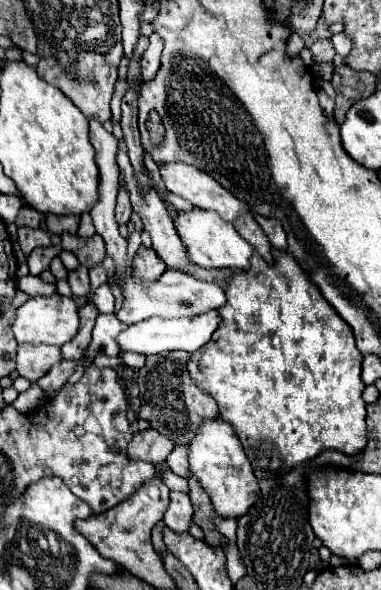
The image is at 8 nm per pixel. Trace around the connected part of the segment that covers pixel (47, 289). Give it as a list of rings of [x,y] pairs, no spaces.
[[[33,275],[19,277],[17,287],[31,297],[35,297],[35,295],[55,295],[57,293],[55,283],[45,283],[45,281],[41,281],[39,277],[33,277]]]

